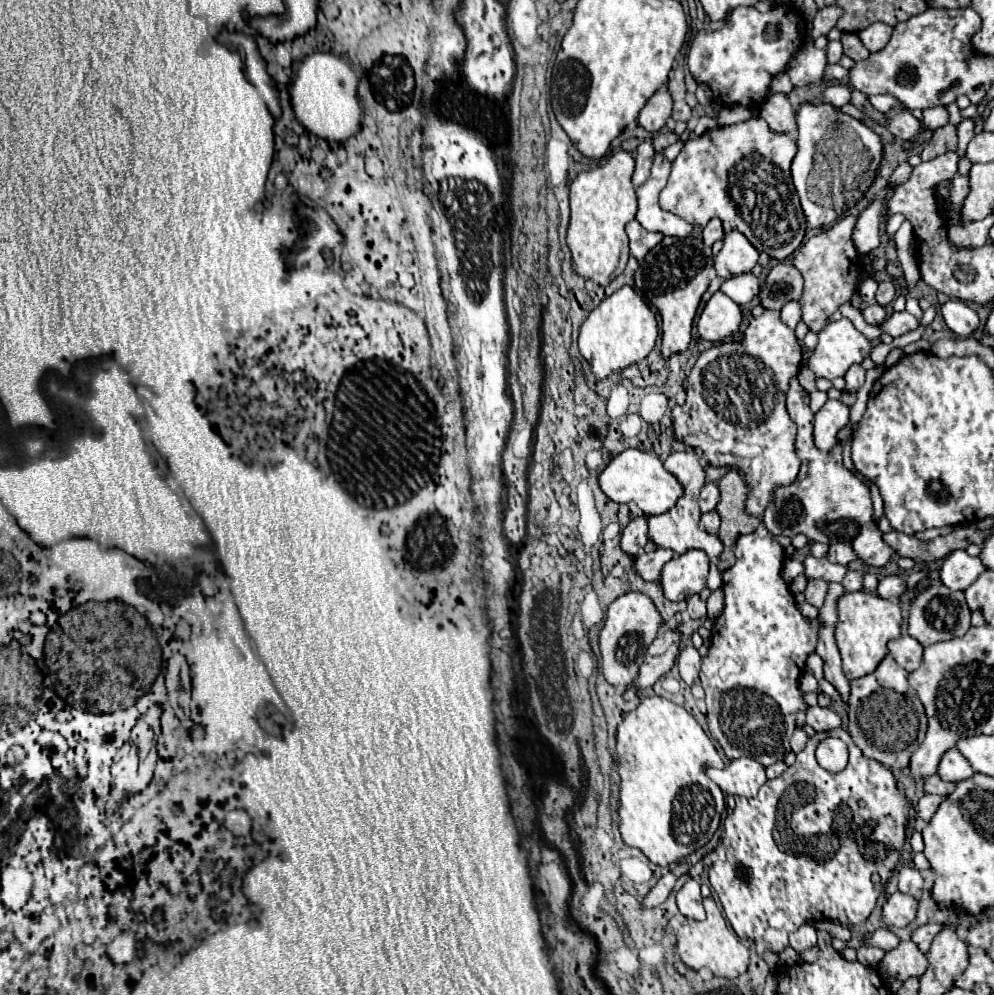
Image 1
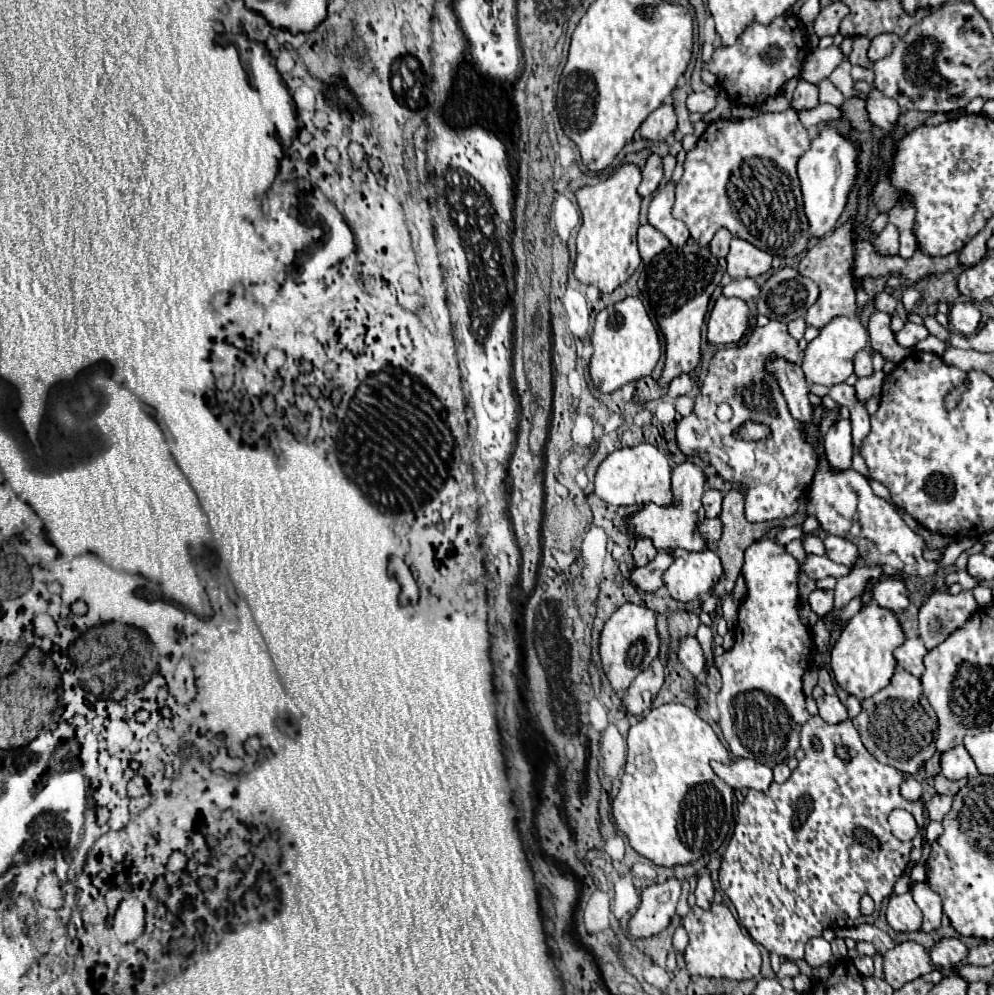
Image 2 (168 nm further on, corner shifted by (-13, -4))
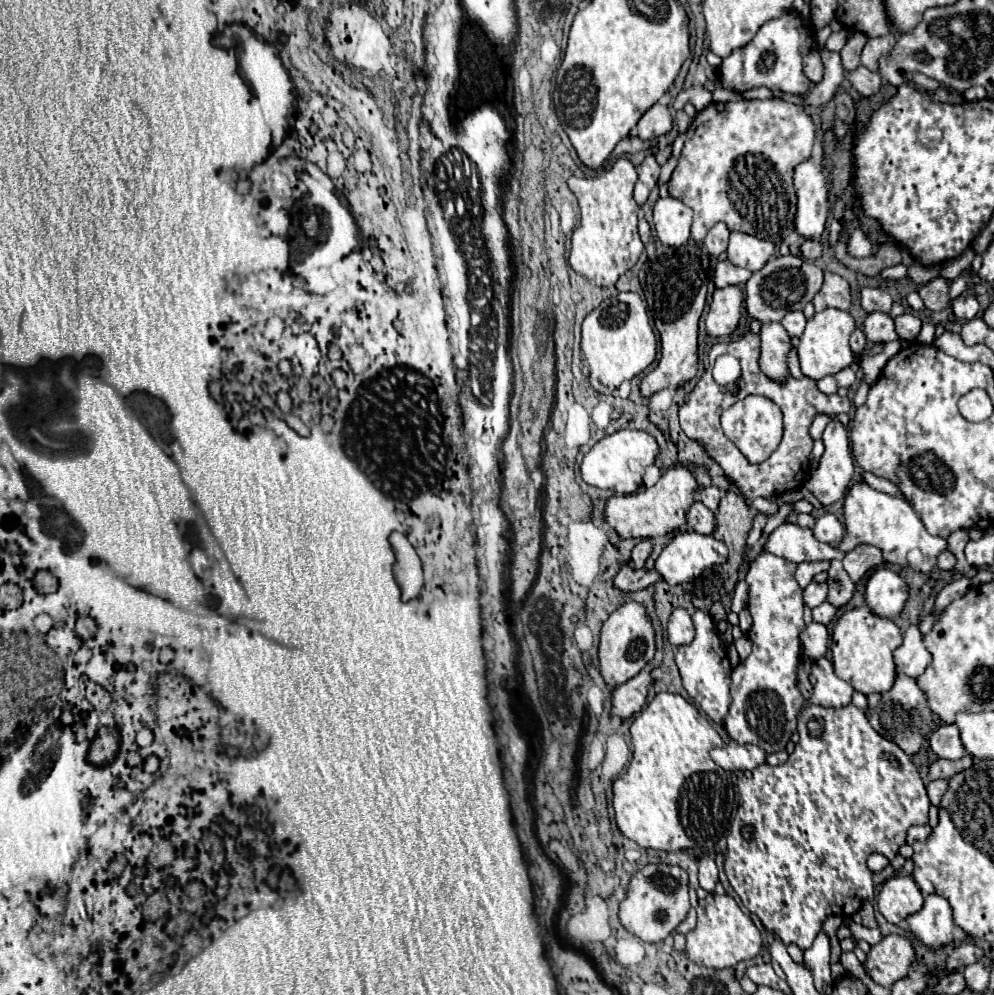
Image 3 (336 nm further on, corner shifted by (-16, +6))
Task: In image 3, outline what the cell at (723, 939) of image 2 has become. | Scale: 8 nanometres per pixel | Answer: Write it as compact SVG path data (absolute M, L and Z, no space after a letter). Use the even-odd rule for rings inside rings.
M728 894L706 896L704 900L700 900L696 912L698 912L698 924L692 932L686 934L686 956L694 964L720 970L720 968L730 968L740 960L750 960L760 952L762 936L758 928L754 926L750 916L746 916L740 910L736 900L730 898Z

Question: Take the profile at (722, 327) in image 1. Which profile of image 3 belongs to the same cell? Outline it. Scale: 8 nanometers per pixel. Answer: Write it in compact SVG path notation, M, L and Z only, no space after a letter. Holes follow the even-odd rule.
M738 286L716 288L706 316L706 332L710 336L730 336L740 320L744 296Z

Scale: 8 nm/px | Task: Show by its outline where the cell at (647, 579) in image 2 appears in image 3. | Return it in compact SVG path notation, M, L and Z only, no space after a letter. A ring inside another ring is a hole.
M624 564L620 568L620 572L614 576L614 586L622 592L636 592L636 590L644 590L652 584L656 584L660 580L660 574L656 570L646 572L644 568L634 570L632 566Z

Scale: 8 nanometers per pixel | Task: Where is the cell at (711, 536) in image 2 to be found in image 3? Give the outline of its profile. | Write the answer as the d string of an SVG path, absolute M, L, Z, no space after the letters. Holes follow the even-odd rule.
M694 502L692 508L688 508L686 524L690 530L698 534L712 534L716 528L716 518L714 518L714 512L708 510L702 502Z

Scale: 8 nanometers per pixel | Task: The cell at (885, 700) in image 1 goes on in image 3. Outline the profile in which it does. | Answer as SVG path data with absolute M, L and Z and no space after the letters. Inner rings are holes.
M898 674L890 692L868 696L866 716L868 716L868 720L876 732L880 732L884 738L896 742L908 756L914 756L922 748L922 742L934 730L932 710L926 706L922 690L918 688L914 678L908 678L904 674Z

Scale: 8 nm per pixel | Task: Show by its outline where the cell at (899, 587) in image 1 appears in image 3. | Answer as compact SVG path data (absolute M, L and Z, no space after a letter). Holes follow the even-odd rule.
M876 568L872 572L866 584L864 602L872 612L876 612L876 616L884 618L898 616L906 600L908 600L908 586L896 572L888 568Z

